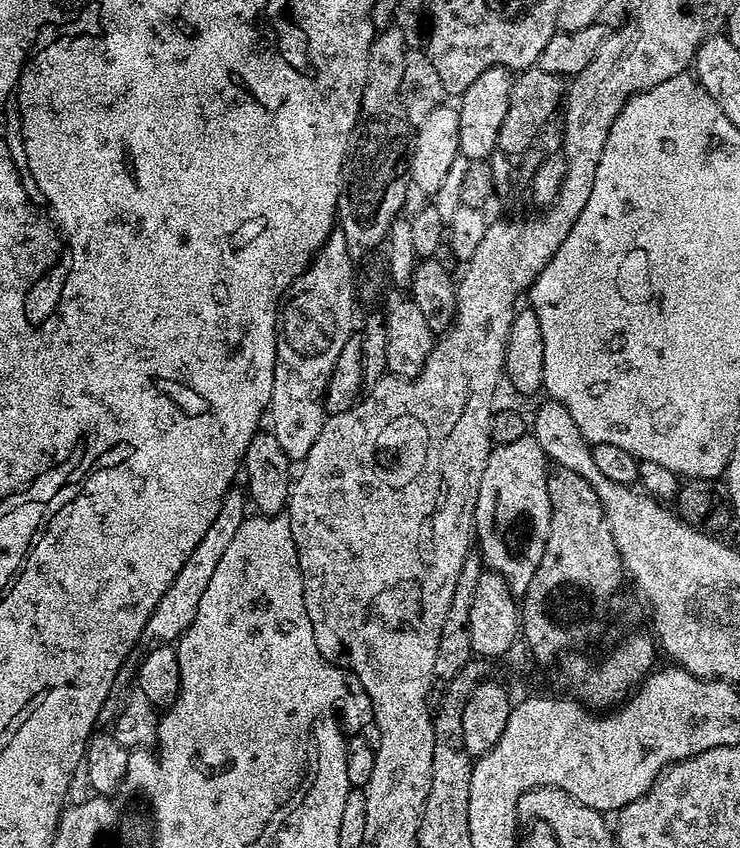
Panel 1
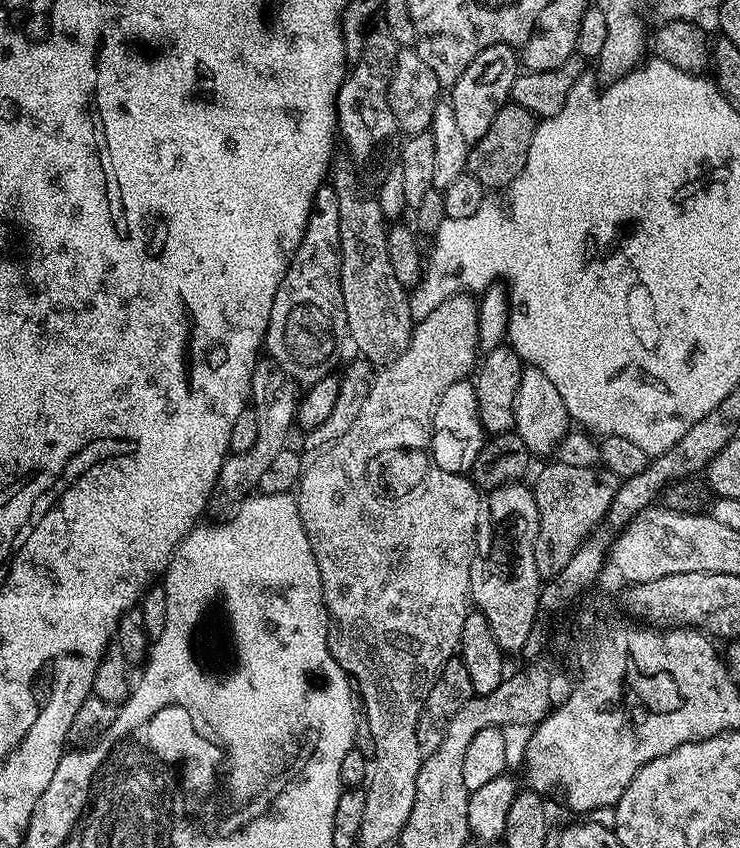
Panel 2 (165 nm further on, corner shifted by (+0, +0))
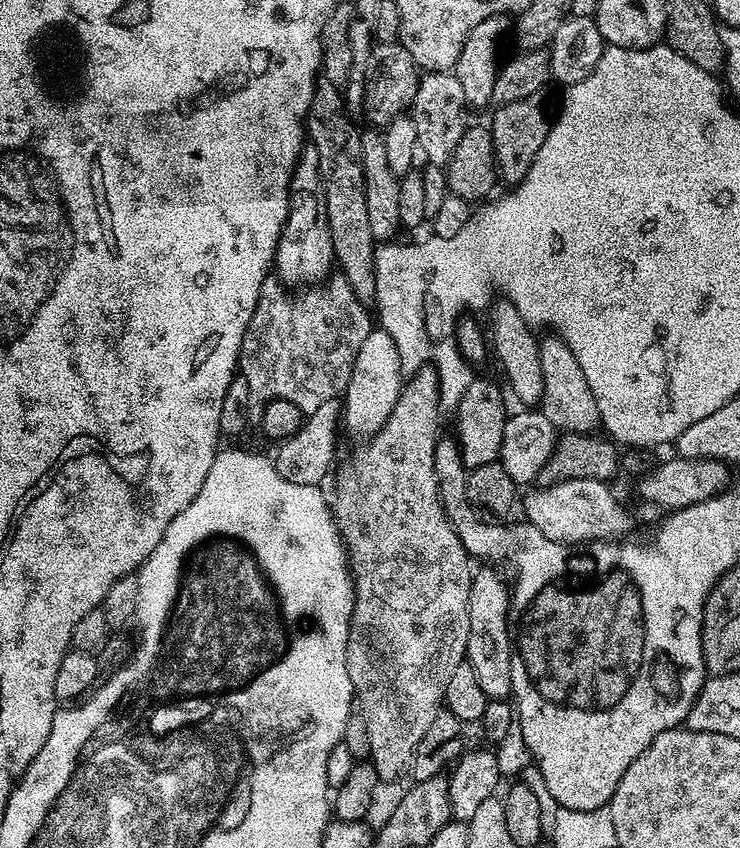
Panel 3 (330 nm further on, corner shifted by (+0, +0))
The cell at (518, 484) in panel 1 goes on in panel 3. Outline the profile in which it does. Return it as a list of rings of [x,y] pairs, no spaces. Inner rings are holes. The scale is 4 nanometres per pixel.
[[[484,566],[472,577],[468,613],[470,614],[470,634],[468,635],[468,655],[466,661],[474,668],[478,686],[488,700],[508,700],[512,694],[512,654],[514,640],[510,635],[508,609],[510,588],[492,566]]]

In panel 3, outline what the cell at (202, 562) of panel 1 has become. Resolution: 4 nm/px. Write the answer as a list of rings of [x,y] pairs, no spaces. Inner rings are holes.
[[[339,274],[329,275],[327,280],[295,294],[286,290],[279,279],[264,280],[240,347],[238,372],[246,379],[250,393],[249,415],[258,418],[269,402],[278,400],[294,402],[298,410],[307,414],[318,410],[322,402],[343,397],[348,388],[348,374],[354,370],[354,362],[358,358],[358,350],[362,350],[366,334],[374,330],[373,317],[370,312],[368,317],[364,308],[367,308],[365,301],[354,294],[350,282],[346,282],[346,278]]]

